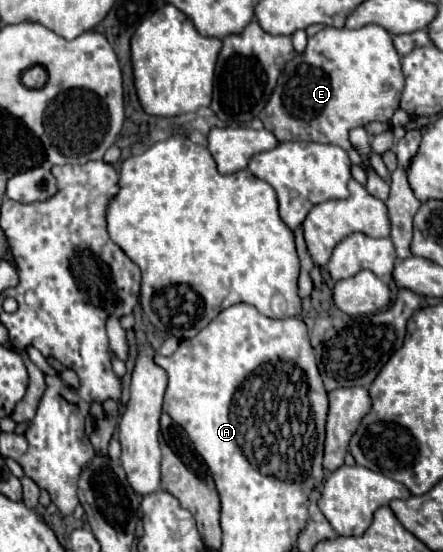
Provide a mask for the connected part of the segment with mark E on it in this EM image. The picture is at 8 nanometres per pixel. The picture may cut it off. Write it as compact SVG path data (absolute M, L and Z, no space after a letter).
M326 27L308 37L304 53L298 53L288 61L268 105L258 117L278 141L316 141L338 145L350 155L354 165L362 165L360 155L348 141L350 129L364 127L378 119L390 121L398 109L402 89L404 75L400 69L400 55L392 45L392 35L384 27Z

